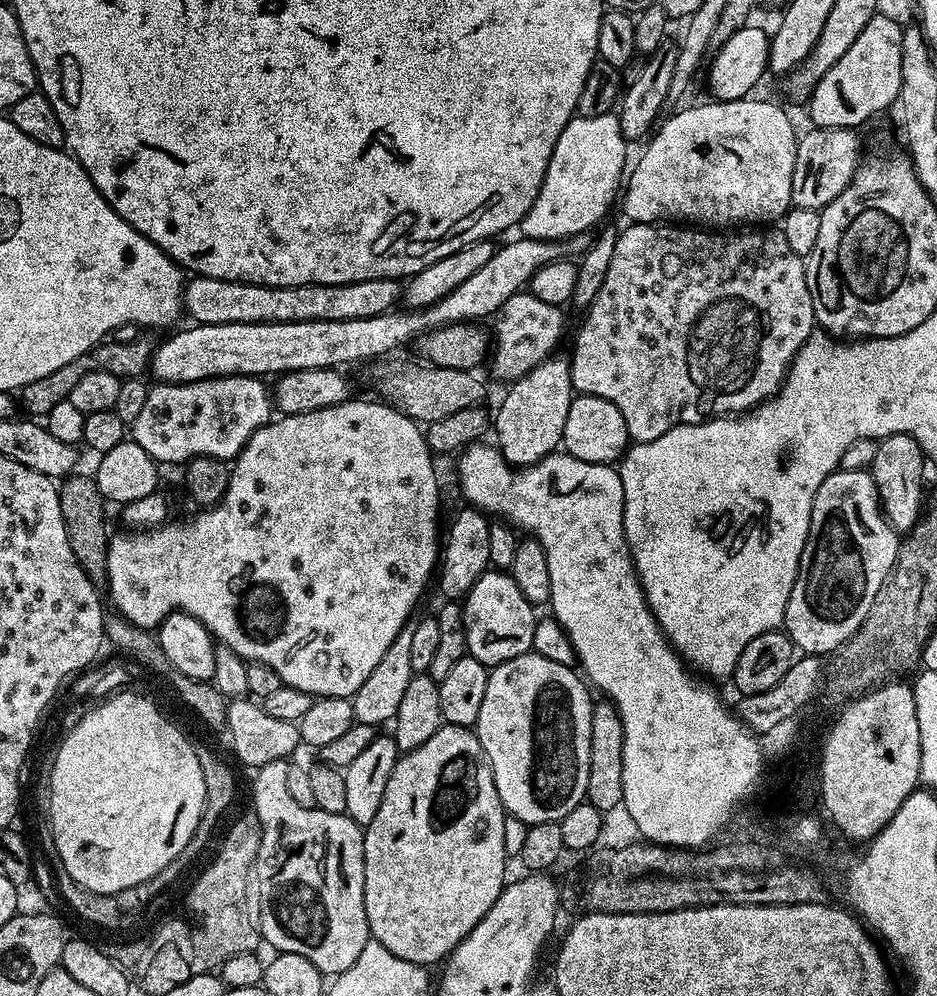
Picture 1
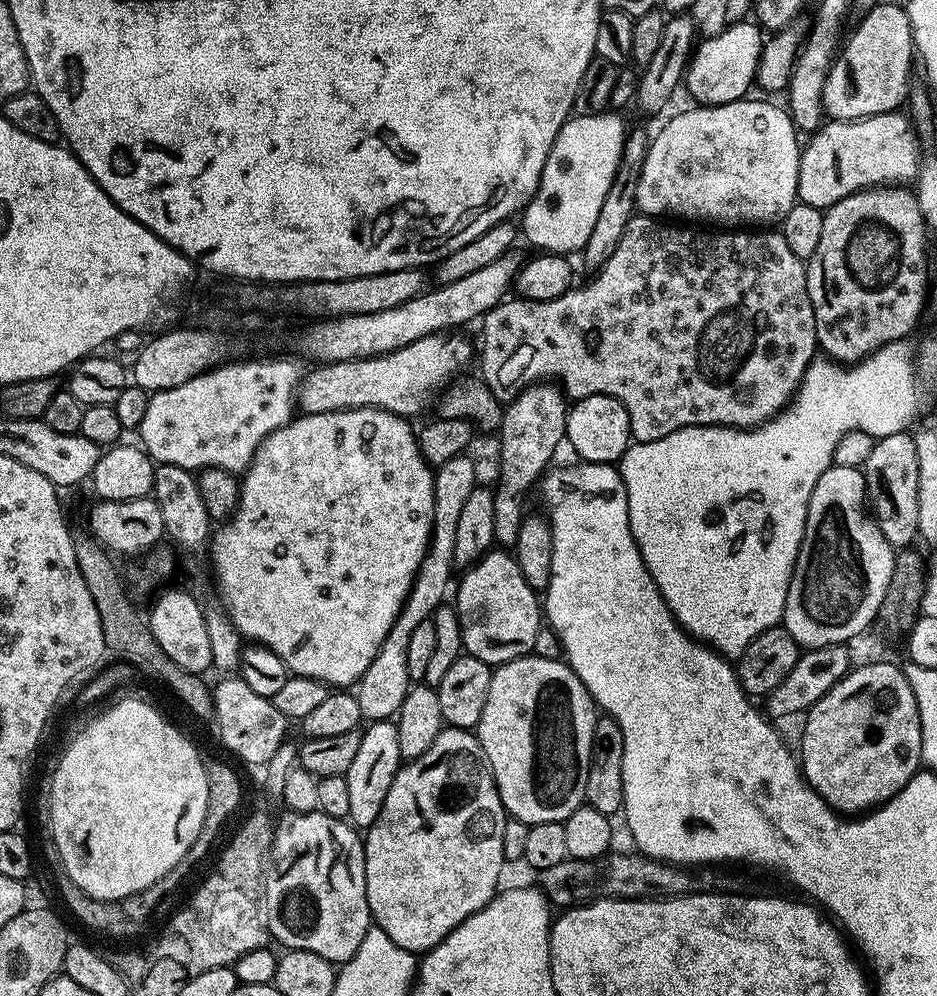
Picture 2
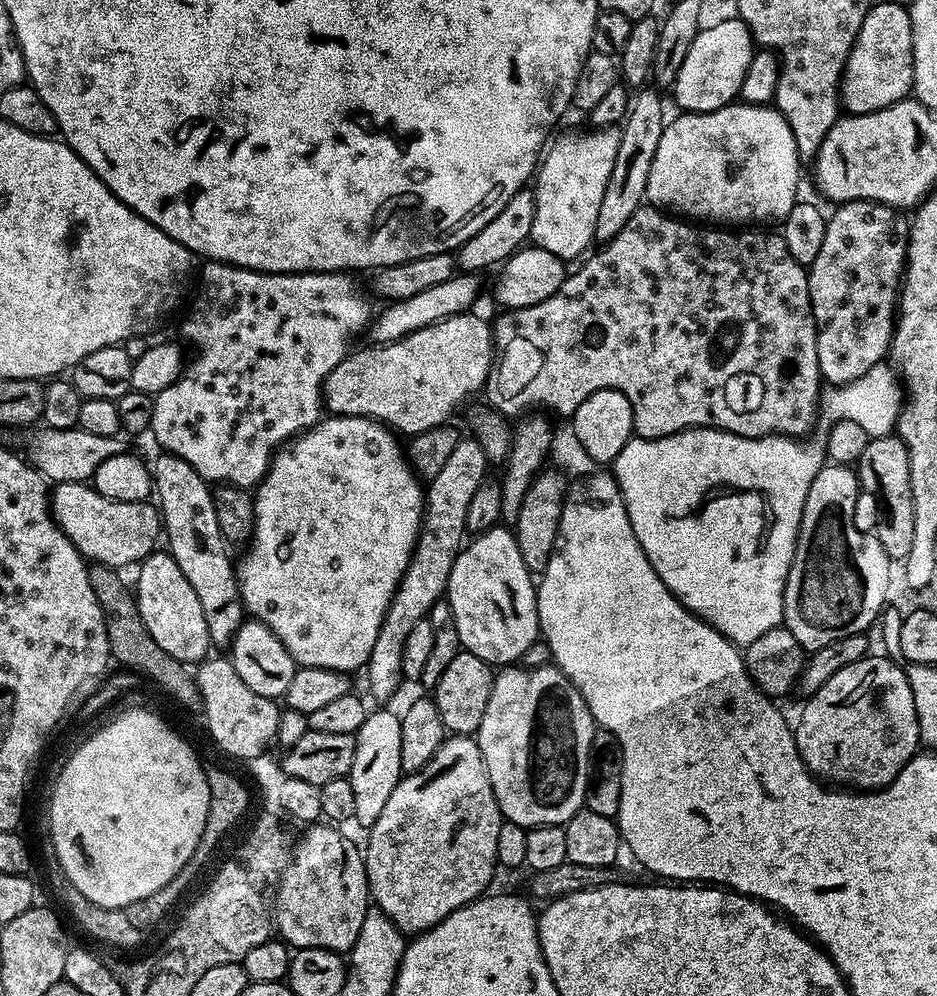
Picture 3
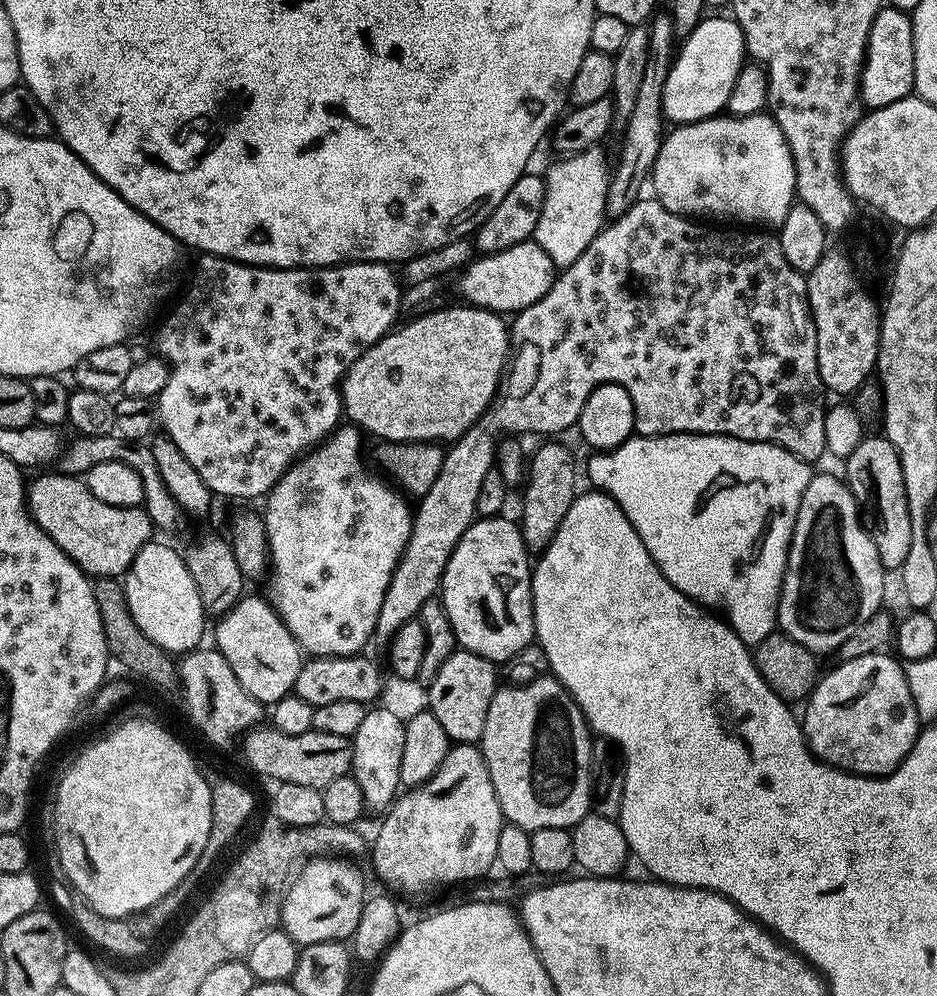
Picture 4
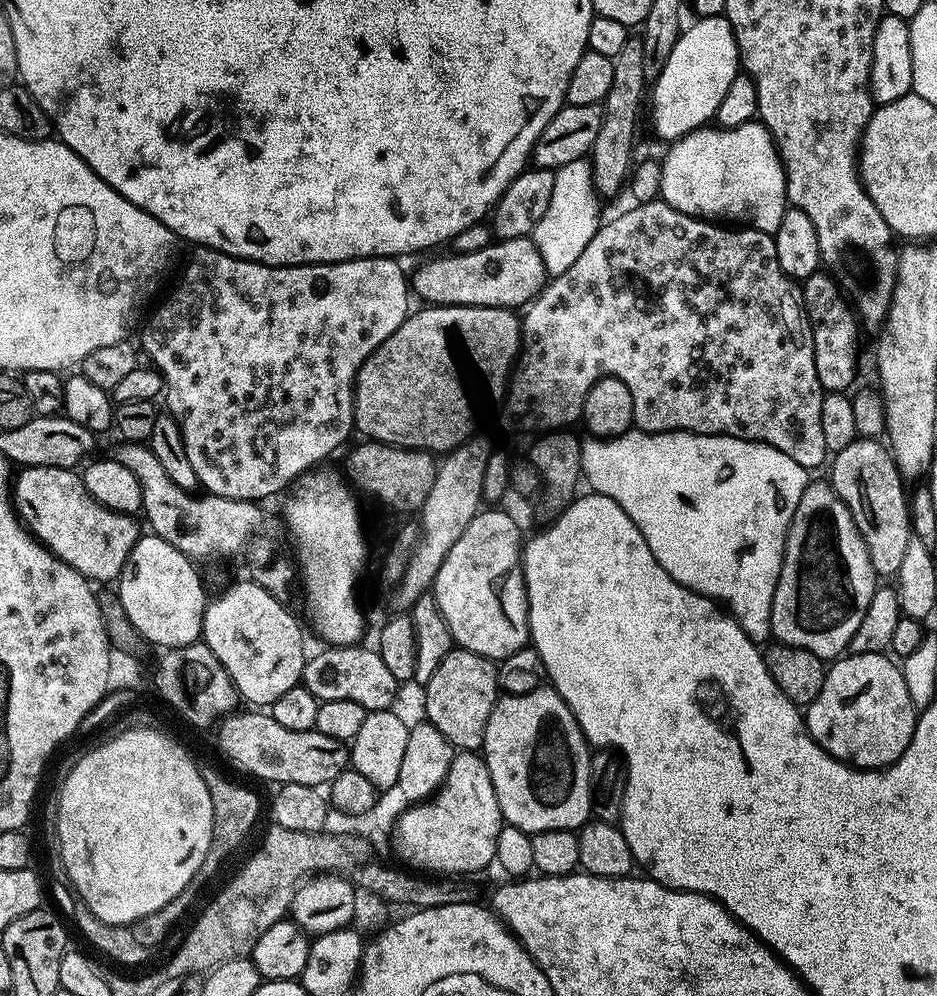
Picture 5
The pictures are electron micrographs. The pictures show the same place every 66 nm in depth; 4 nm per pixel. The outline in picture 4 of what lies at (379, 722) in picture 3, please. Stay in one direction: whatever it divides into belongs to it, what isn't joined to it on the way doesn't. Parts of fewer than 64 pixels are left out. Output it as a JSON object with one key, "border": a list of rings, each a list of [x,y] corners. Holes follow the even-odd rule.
{"border":[[[372,706],[368,708],[368,713],[366,718],[362,718],[362,726],[358,726],[355,736],[351,737],[352,746],[353,746],[353,762],[350,775],[356,779],[358,786],[362,786],[362,794],[364,795],[364,806],[365,809],[378,812],[378,814],[383,813],[385,809],[396,800],[398,793],[401,791],[402,785],[400,782],[400,767],[402,766],[402,742],[404,741],[404,720],[402,716],[399,716],[396,712],[391,712],[388,708],[376,708],[380,706]]]}

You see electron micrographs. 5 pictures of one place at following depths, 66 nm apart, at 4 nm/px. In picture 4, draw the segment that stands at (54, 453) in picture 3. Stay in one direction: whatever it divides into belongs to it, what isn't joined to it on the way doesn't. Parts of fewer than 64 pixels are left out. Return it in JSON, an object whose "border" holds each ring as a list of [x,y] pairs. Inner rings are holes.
{"border":[[[118,435],[111,436],[81,436],[75,437],[72,445],[63,449],[58,460],[59,471],[69,475],[83,477],[91,468],[100,465],[101,462],[126,462],[142,478],[142,490],[144,491],[143,507],[150,514],[153,529],[164,532],[172,532],[180,524],[180,519],[185,519],[186,513],[180,508],[178,502],[170,494],[158,466],[155,465],[154,454],[147,443],[138,440],[127,440]]]}

